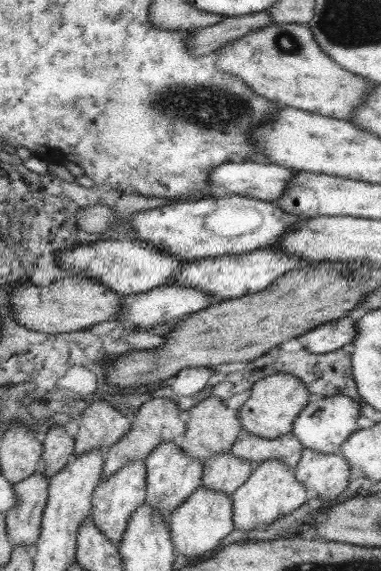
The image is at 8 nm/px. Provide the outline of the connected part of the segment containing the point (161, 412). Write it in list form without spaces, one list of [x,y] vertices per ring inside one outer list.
[[[152,398],[142,404],[136,404],[134,409],[137,415],[135,423],[131,424],[128,432],[116,444],[111,444],[104,451],[102,479],[109,479],[111,474],[130,461],[145,460],[158,444],[174,442],[184,434],[186,425],[180,419],[180,410],[177,403],[169,398]]]

